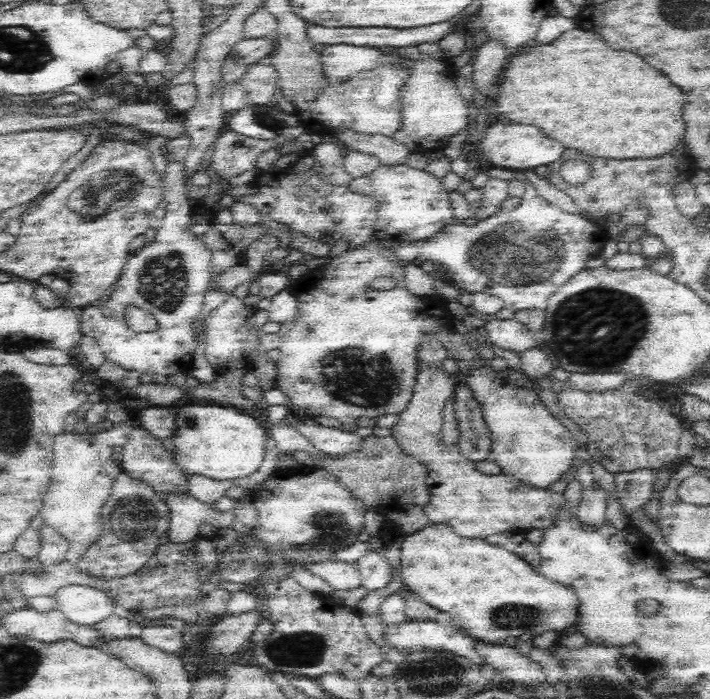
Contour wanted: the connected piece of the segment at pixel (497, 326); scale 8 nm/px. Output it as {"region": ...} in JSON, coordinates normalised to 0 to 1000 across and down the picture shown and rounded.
{"region":[[[694,456],[685,464],[686,491],[701,498],[718,501],[732,506],[739,501],[752,498],[758,491],[758,479],[746,475],[741,465],[732,464],[727,456]]]}

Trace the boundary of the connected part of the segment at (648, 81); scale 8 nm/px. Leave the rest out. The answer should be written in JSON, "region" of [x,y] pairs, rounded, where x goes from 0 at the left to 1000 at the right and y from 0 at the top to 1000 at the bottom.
{"region":[[[806,43],[786,52],[777,63],[761,63],[752,69],[738,69],[732,77],[718,80],[708,104],[701,117],[701,133],[697,137],[700,144],[696,146],[699,160],[706,162],[717,169],[724,177],[746,177],[746,180],[758,180],[769,195],[775,195],[777,200],[786,200],[792,209],[797,212],[808,212],[820,220],[828,223],[839,223],[842,226],[868,226],[868,229],[885,229],[885,226],[915,226],[915,223],[932,223],[938,217],[944,217],[946,212],[952,212],[965,196],[963,172],[961,172],[961,152],[966,146],[963,134],[958,132],[958,126],[949,126],[949,120],[944,120],[944,114],[930,106],[927,100],[915,97],[901,80],[890,77],[890,74],[870,74],[862,72],[851,57],[845,57],[842,49],[834,46],[823,46],[823,43]]]}

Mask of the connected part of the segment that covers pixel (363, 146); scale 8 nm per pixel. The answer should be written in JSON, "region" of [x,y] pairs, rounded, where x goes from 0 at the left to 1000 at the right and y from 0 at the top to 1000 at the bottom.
{"region":[[[496,185],[465,190],[496,215],[532,225],[538,237],[569,236],[572,225],[580,217],[554,196],[537,192],[507,192]]]}

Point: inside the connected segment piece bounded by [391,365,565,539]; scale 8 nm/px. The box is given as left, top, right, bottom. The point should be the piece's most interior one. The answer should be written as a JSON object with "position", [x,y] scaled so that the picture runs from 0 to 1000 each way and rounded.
{"position":[669,722]}

